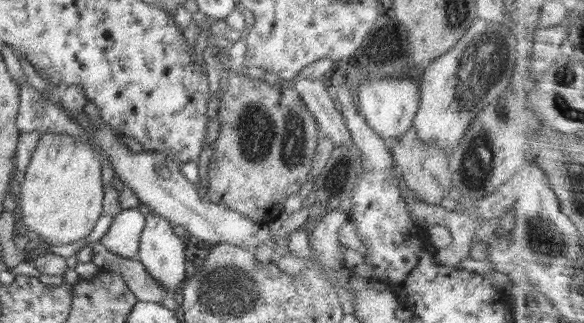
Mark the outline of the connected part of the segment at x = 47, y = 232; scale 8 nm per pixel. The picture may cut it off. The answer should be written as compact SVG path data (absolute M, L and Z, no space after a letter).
M42 133L32 153L28 168L26 168L22 188L16 194L17 216L30 231L34 231L38 236L44 238L46 246L78 242L92 232L96 221L103 214L104 191L100 161L84 141L79 141L78 137L64 133Z

